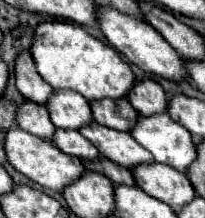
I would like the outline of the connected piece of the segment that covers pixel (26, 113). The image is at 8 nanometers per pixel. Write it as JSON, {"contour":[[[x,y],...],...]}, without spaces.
{"contour":[[[24,101],[22,105],[18,105],[16,109],[16,123],[28,131],[28,133],[34,133],[38,137],[44,137],[44,139],[50,139],[52,133],[54,133],[54,125],[50,121],[50,115],[46,111],[44,105],[38,105],[34,101]]]}

